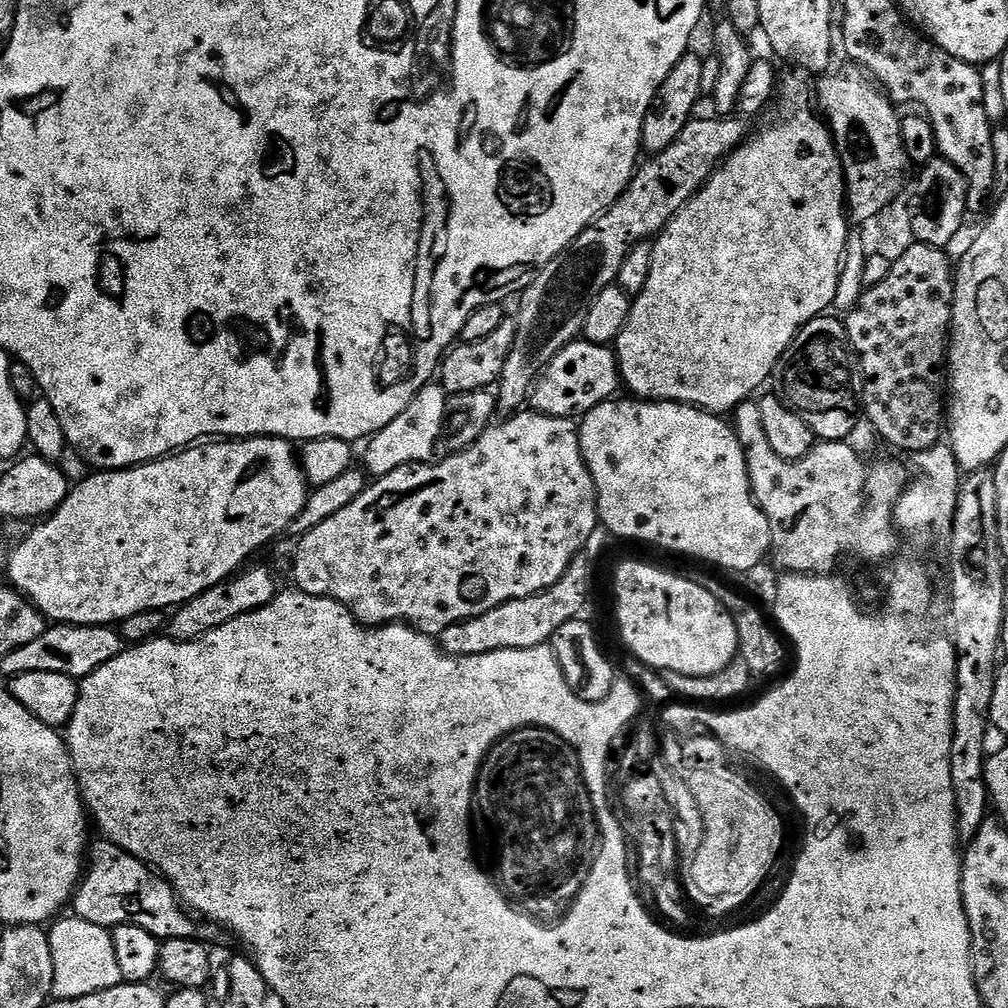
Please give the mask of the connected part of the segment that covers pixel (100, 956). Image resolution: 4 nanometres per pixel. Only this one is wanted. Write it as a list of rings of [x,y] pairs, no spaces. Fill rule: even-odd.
[[[78,915],[66,916],[57,919],[47,929],[50,954],[54,954],[52,996],[57,1000],[73,1000],[86,994],[98,994],[98,990],[106,990],[121,984],[111,931],[102,926],[94,926],[94,922],[86,922]]]

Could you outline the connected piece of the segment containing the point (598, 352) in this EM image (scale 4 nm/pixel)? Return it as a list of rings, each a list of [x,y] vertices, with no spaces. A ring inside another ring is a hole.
[[[577,338],[567,344],[544,368],[544,372],[536,379],[532,390],[530,404],[533,409],[547,416],[558,418],[582,418],[594,406],[613,399],[616,391],[621,391],[620,365],[616,362],[615,351],[602,344]]]

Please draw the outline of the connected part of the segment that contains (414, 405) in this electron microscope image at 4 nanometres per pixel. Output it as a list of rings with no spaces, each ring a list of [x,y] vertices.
[[[428,383],[413,398],[410,406],[406,406],[406,410],[402,410],[402,414],[398,414],[398,418],[390,422],[390,426],[386,426],[367,441],[368,449],[364,452],[362,464],[369,477],[385,476],[407,464],[427,464],[437,455],[436,443],[439,445],[442,440],[448,397],[449,393],[439,383]]]

